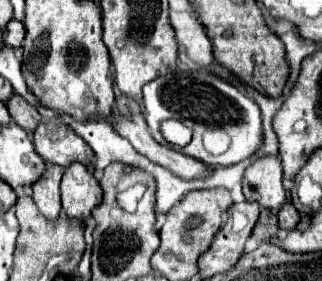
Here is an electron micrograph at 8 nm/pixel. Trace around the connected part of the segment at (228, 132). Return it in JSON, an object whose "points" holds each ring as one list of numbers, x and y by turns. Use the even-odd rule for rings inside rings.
{"points":[[169,74,159,76,143,86,143,112,149,130,157,142,167,142,161,136,163,120,179,120,193,130,191,142,179,148,183,154,203,160,211,166,233,166,251,158,263,146,263,122,259,106,233,84,211,74]]}

